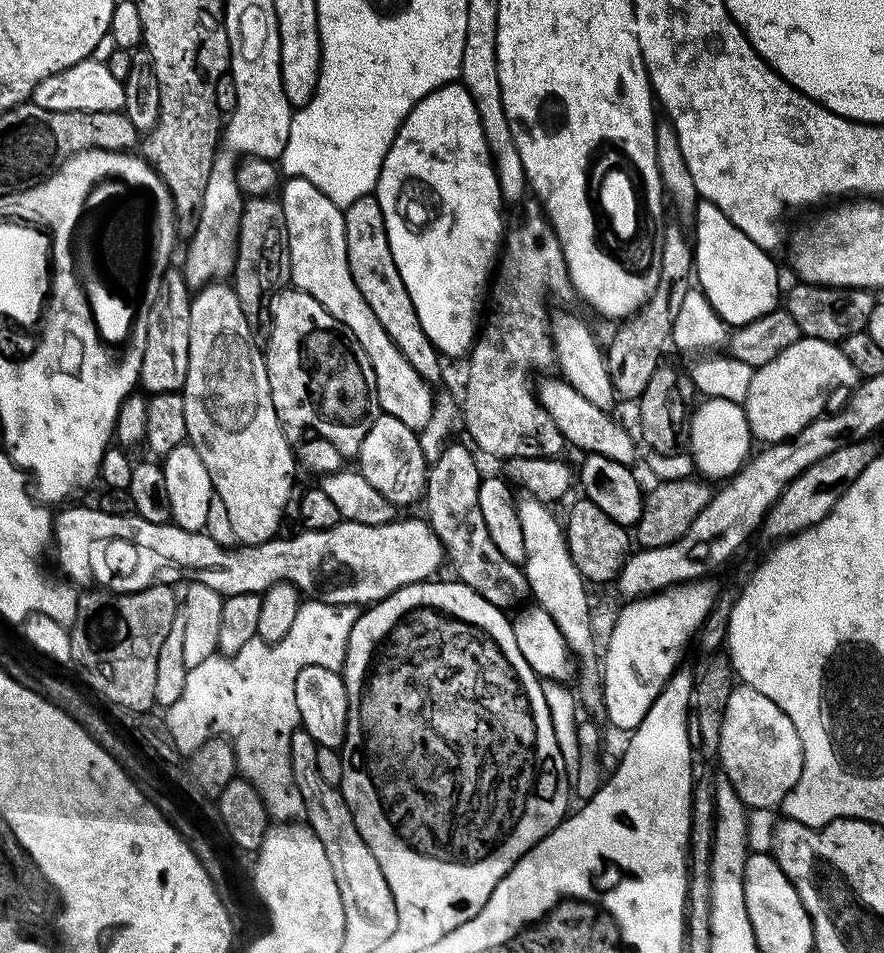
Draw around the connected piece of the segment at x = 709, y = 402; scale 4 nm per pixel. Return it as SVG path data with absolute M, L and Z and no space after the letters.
M705 399L703 403L690 416L690 455L695 471L701 477L724 482L735 476L749 459L754 445L752 427L743 407L733 401Z

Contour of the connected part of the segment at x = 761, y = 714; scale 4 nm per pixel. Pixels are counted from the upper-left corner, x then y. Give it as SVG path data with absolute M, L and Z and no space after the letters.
M733 687L723 710L717 759L745 807L781 805L801 777L803 757L798 732L781 708L753 688Z

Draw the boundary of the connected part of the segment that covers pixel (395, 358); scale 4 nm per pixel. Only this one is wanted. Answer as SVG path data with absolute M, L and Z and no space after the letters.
M290 176L283 181L278 192L280 209L284 215L284 234L286 237L286 268L292 271L291 287L310 294L322 305L333 318L343 324L352 333L353 341L358 345L367 367L370 369L371 379L374 381L374 400L380 403L379 411L404 423L413 430L421 430L431 418L434 407L434 393L427 388L425 377L415 372L408 359L394 346L394 342L382 330L378 318L366 306L358 286L354 286L354 278L348 269L348 255L346 254L346 234L344 233L344 213L314 182L306 182L301 176Z

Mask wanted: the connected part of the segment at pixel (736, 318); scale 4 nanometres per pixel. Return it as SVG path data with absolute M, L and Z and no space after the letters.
M700 200L694 213L696 220L696 233L691 234L690 247L692 249L692 262L694 265L694 280L698 285L698 291L708 300L708 305L716 312L716 317L725 325L732 324L733 329L750 324L755 320L768 316L777 311L779 302L782 300L782 288L780 292L780 280L776 277L776 268L768 259L767 253L757 247L746 234L738 230L732 222L709 200Z

